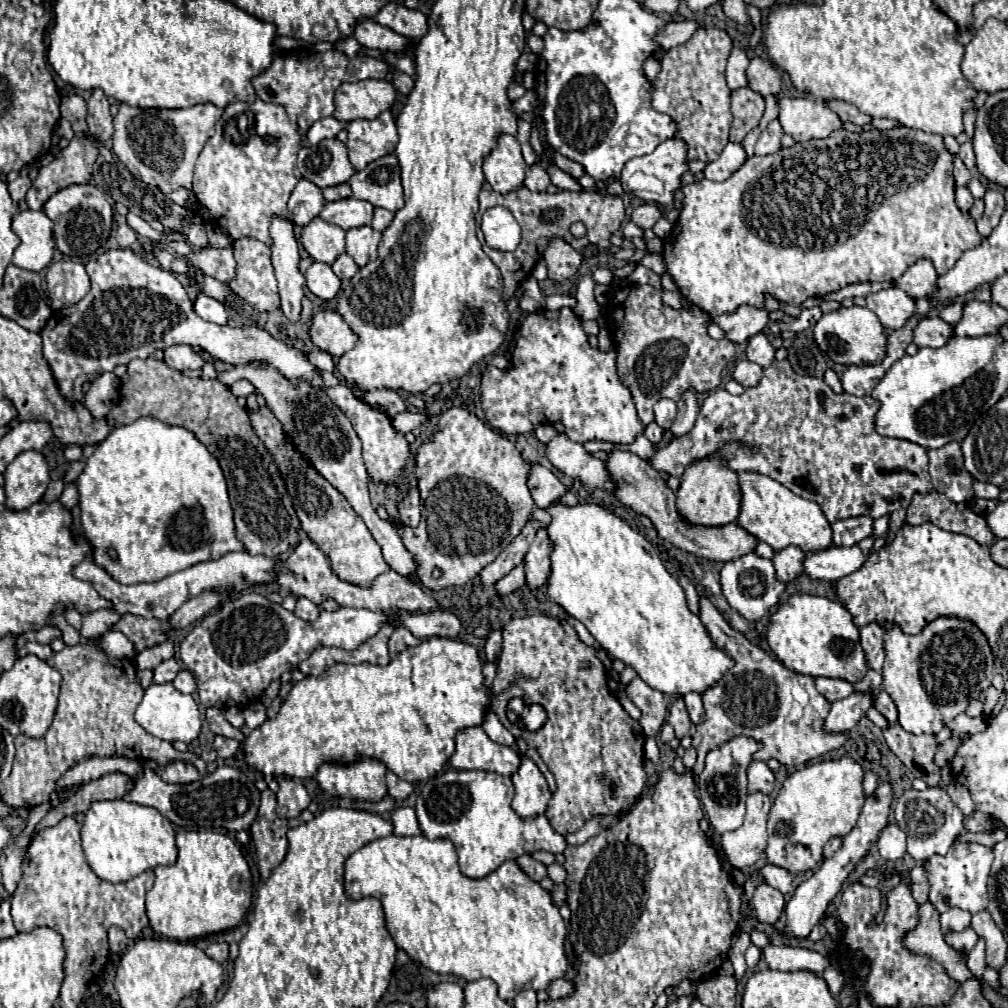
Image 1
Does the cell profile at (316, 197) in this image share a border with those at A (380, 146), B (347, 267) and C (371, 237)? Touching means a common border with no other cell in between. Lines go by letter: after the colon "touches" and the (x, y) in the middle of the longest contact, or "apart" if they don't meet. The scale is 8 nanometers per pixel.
A: apart
B: apart
C: apart

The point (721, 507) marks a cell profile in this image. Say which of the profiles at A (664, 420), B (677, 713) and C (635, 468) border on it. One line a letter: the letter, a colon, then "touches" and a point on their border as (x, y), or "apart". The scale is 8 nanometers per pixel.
A: apart
B: apart
C: touches (697, 523)

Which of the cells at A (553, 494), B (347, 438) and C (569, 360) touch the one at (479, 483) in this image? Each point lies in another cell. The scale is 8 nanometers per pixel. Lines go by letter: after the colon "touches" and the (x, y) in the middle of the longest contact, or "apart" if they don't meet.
A: touches (529, 488)
B: touches (406, 549)
C: touches (495, 428)

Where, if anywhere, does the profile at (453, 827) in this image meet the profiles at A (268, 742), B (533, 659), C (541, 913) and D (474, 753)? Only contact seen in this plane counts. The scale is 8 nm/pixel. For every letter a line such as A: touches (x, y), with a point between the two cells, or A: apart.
A: touches (433, 776)
B: touches (553, 827)
C: touches (458, 858)
D: touches (480, 769)

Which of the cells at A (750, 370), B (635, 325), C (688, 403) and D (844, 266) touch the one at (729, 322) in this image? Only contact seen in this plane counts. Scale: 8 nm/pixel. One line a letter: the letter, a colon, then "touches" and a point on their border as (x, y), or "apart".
A: apart
B: touches (732, 341)
C: apart
D: touches (737, 308)

